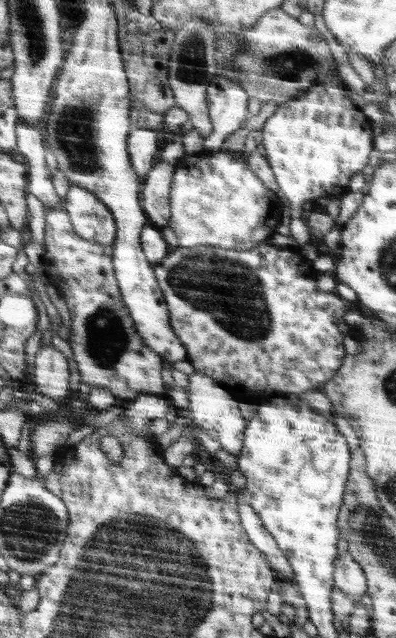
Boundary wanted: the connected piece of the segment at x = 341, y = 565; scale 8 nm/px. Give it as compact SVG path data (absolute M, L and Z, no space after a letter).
M348 552L336 558L332 581L335 582L335 589L340 589L356 600L367 593L366 571Z

